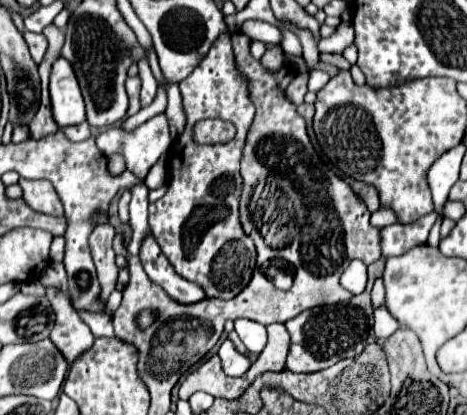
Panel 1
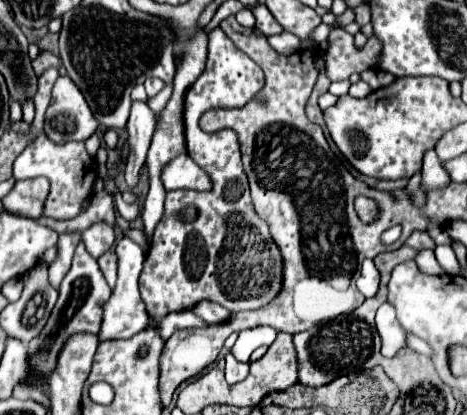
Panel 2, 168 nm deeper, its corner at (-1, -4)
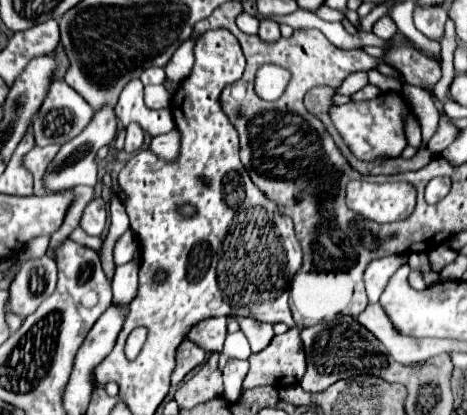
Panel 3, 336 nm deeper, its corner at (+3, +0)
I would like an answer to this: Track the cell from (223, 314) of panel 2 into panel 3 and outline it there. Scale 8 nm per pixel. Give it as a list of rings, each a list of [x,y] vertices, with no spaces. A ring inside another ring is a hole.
[[[235,318],[235,320],[241,324],[241,330],[247,336],[252,353],[265,350],[275,336],[271,324],[263,324],[263,322],[253,320],[253,318]]]

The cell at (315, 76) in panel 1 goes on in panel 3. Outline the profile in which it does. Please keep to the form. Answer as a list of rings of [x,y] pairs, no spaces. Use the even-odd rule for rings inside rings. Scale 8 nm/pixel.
[[[357,72],[357,74],[347,76],[345,82],[337,88],[337,92],[339,92],[339,94],[347,94],[347,96],[351,96],[351,94],[359,92],[359,90],[361,90],[363,86],[367,86],[367,84],[369,84],[369,80],[367,80],[367,72]]]

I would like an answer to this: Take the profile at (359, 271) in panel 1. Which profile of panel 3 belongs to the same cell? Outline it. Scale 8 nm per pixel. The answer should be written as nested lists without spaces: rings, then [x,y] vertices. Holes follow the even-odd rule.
[[[397,254],[397,256],[387,256],[387,258],[377,258],[373,260],[367,270],[365,270],[365,288],[369,302],[379,302],[381,292],[385,290],[385,284],[389,282],[389,276],[403,264],[407,264],[409,256],[407,254]]]

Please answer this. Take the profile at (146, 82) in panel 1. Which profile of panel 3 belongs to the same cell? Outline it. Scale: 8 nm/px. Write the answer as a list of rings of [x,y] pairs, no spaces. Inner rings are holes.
[[[145,68],[145,72],[139,78],[143,84],[163,84],[165,82],[165,70],[163,68]]]

